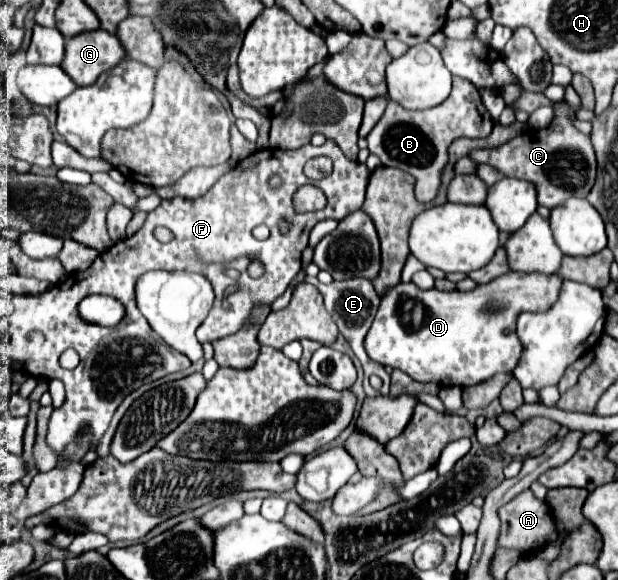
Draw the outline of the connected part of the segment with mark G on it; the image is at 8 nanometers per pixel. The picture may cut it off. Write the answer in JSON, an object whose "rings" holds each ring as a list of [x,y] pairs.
{"rings":[[[94,30],[78,34],[66,42],[62,68],[78,86],[90,86],[100,74],[112,70],[122,60],[126,60],[122,42],[106,30]]]}

